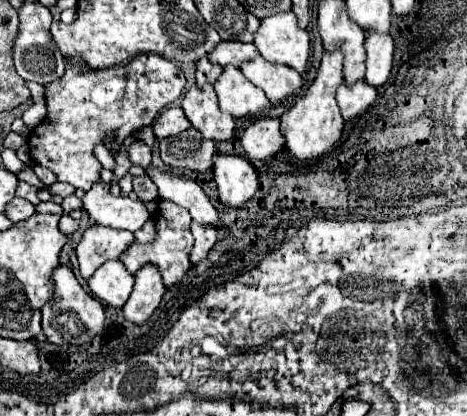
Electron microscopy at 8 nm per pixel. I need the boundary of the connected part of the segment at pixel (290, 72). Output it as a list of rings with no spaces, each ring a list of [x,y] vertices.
[[[261,56],[251,62],[243,62],[241,72],[249,82],[265,92],[271,104],[281,104],[303,88],[303,78],[293,68],[271,64]]]

